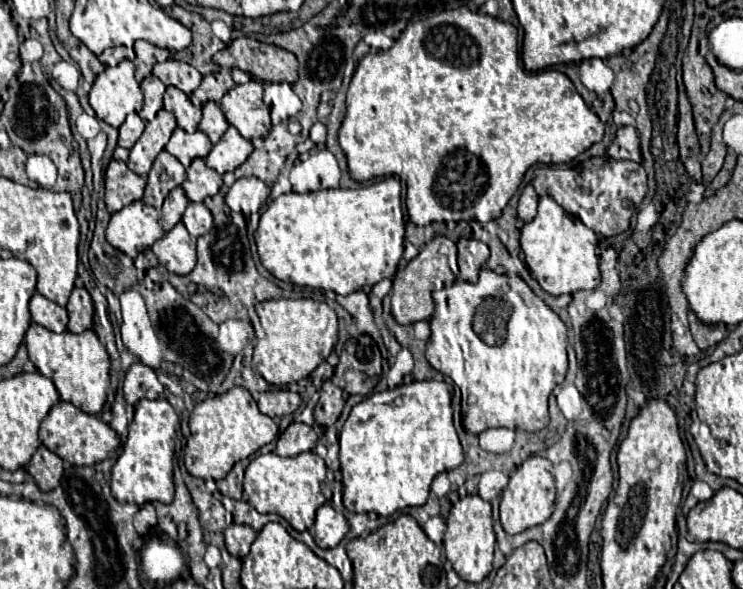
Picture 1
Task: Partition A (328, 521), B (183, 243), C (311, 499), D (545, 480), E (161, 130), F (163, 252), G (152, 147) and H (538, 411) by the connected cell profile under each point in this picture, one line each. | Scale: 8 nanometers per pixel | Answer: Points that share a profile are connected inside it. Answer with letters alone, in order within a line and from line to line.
A
B F
C
D
E G
H

